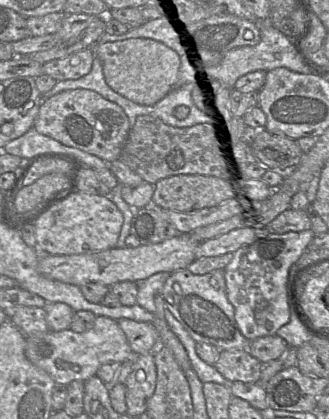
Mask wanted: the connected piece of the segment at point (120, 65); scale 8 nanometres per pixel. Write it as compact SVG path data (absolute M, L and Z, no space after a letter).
M133 38L117 42L95 43L91 47L99 58L105 82L116 93L139 105L154 105L166 96L178 79L175 53L149 38Z

